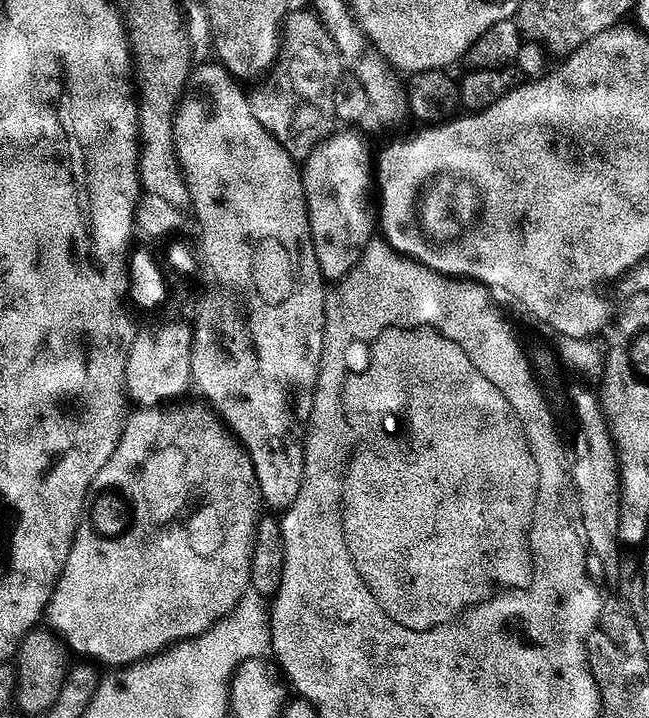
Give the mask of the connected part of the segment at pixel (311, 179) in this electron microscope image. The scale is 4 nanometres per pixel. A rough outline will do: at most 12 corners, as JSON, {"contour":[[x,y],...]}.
{"contour":[[336,130],[302,161],[314,258],[339,282],[374,239],[371,157]]}

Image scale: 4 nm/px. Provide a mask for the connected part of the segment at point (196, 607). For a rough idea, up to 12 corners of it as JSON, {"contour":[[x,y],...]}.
{"contour":[[211,410],[125,419],[46,609],[120,670],[235,610],[262,515]]}

